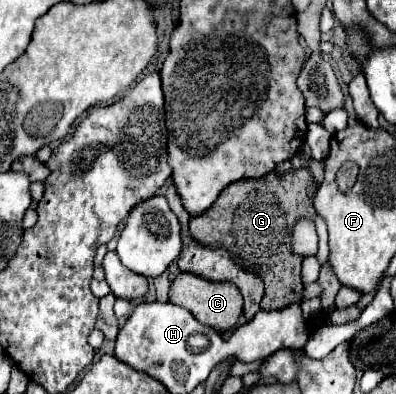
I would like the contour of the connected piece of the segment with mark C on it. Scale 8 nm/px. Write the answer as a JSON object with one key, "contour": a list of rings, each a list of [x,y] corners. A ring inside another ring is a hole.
{"contour":[[[179,273],[175,277],[175,281],[171,283],[171,289],[169,289],[169,301],[179,307],[185,307],[187,311],[193,313],[193,317],[199,323],[205,323],[221,333],[229,331],[237,325],[237,319],[239,319],[241,307],[243,307],[243,297],[233,283],[213,283],[213,281],[201,279],[191,273]]]}

